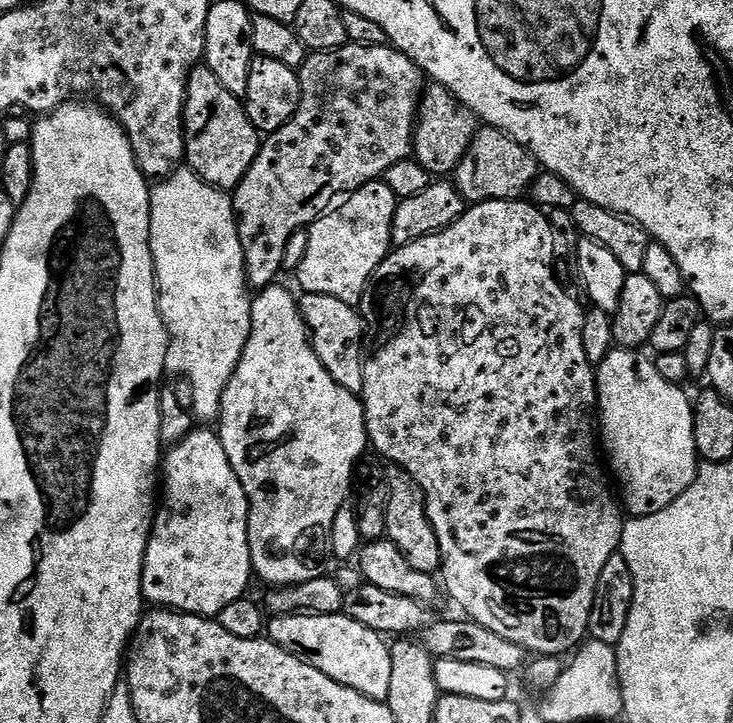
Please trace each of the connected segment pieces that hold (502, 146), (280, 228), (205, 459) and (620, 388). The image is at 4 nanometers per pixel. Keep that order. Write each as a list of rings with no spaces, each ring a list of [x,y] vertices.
[[[481,127],[462,162],[456,167],[454,183],[469,205],[487,200],[518,200],[531,189],[538,175],[536,157],[502,130]]]
[[[349,42],[344,47],[335,48],[329,52],[311,53],[303,66],[299,68],[298,75],[300,78],[300,105],[295,116],[290,122],[286,122],[286,126],[282,126],[277,132],[271,133],[261,143],[259,154],[254,158],[248,173],[240,179],[240,184],[235,188],[232,196],[232,208],[236,212],[236,225],[238,226],[238,234],[244,251],[244,268],[248,271],[249,285],[256,290],[268,288],[271,284],[277,283],[278,277],[276,275],[282,272],[284,268],[286,242],[290,242],[290,238],[294,233],[307,229],[308,225],[313,224],[317,218],[323,216],[325,212],[329,211],[330,205],[337,198],[355,192],[357,188],[361,188],[364,184],[379,181],[384,172],[390,170],[390,166],[394,166],[394,162],[402,162],[409,159],[414,152],[416,112],[420,108],[420,93],[426,87],[426,80],[419,66],[406,54],[402,54],[391,46],[362,46],[361,44]]]
[[[200,426],[195,430],[189,432],[186,438],[182,438],[177,442],[177,444],[171,445],[167,449],[166,455],[162,460],[162,495],[158,500],[158,507],[156,509],[156,514],[152,522],[152,533],[148,539],[148,545],[146,546],[146,554],[144,555],[144,569],[142,570],[142,590],[144,591],[144,599],[149,605],[159,606],[162,608],[170,608],[174,612],[189,612],[195,616],[206,616],[209,618],[215,618],[216,615],[222,611],[225,606],[230,606],[230,602],[241,599],[245,595],[244,592],[248,588],[248,583],[254,580],[254,573],[252,570],[252,559],[250,558],[250,542],[248,541],[248,499],[246,498],[246,490],[242,486],[242,482],[238,482],[238,474],[234,474],[234,466],[230,466],[230,458],[226,458],[226,450],[222,446],[219,435],[215,431],[212,432],[208,426]]]
[[[616,346],[595,369],[598,436],[602,441],[607,463],[610,468],[612,463],[612,468],[620,479],[618,496],[622,501],[623,511],[632,518],[666,510],[666,506],[674,503],[696,481],[698,467],[694,442],[693,401],[690,396],[688,400],[681,385],[666,382],[666,378],[658,374],[655,363],[651,359],[647,360],[644,354],[640,350]]]

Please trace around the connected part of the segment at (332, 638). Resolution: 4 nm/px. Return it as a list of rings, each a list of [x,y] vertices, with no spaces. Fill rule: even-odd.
[[[295,612],[289,616],[272,616],[266,624],[266,636],[286,654],[294,654],[302,662],[322,670],[326,678],[334,678],[366,698],[387,701],[390,694],[390,658],[392,650],[389,641],[370,626],[354,622],[354,618],[343,614],[334,616],[307,616]]]

